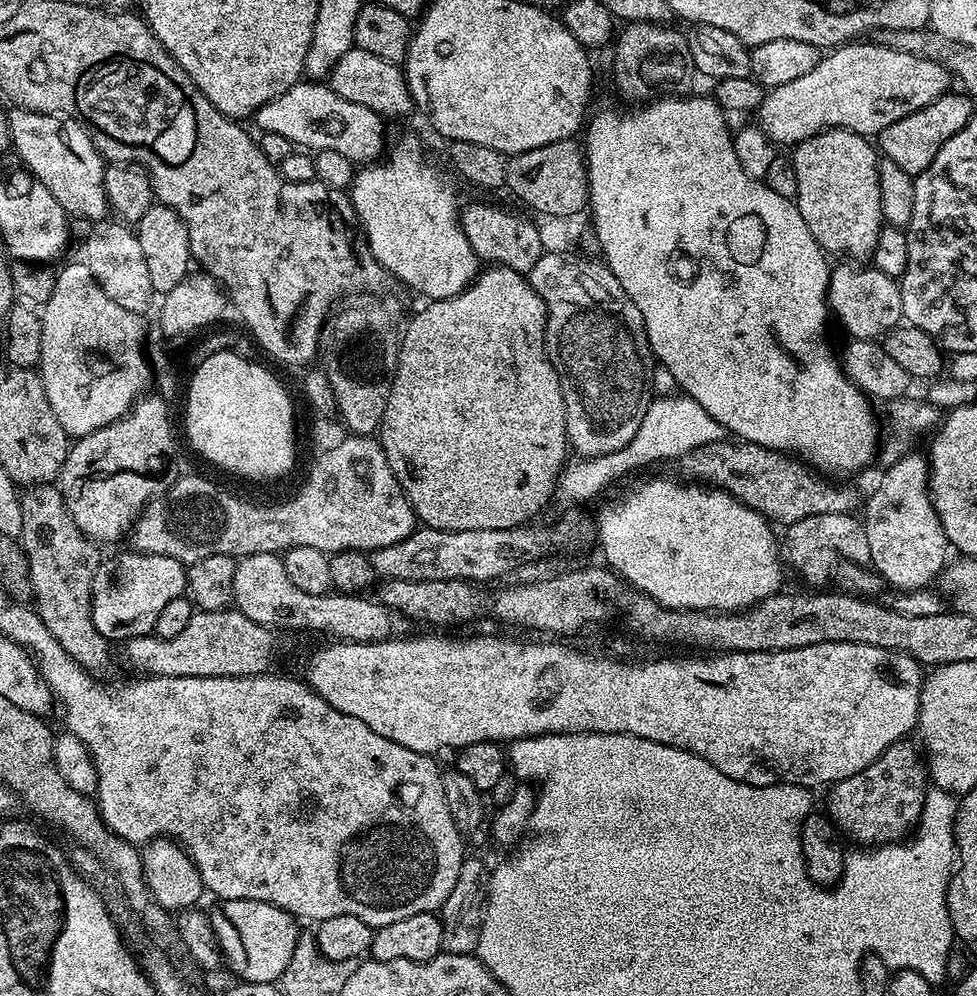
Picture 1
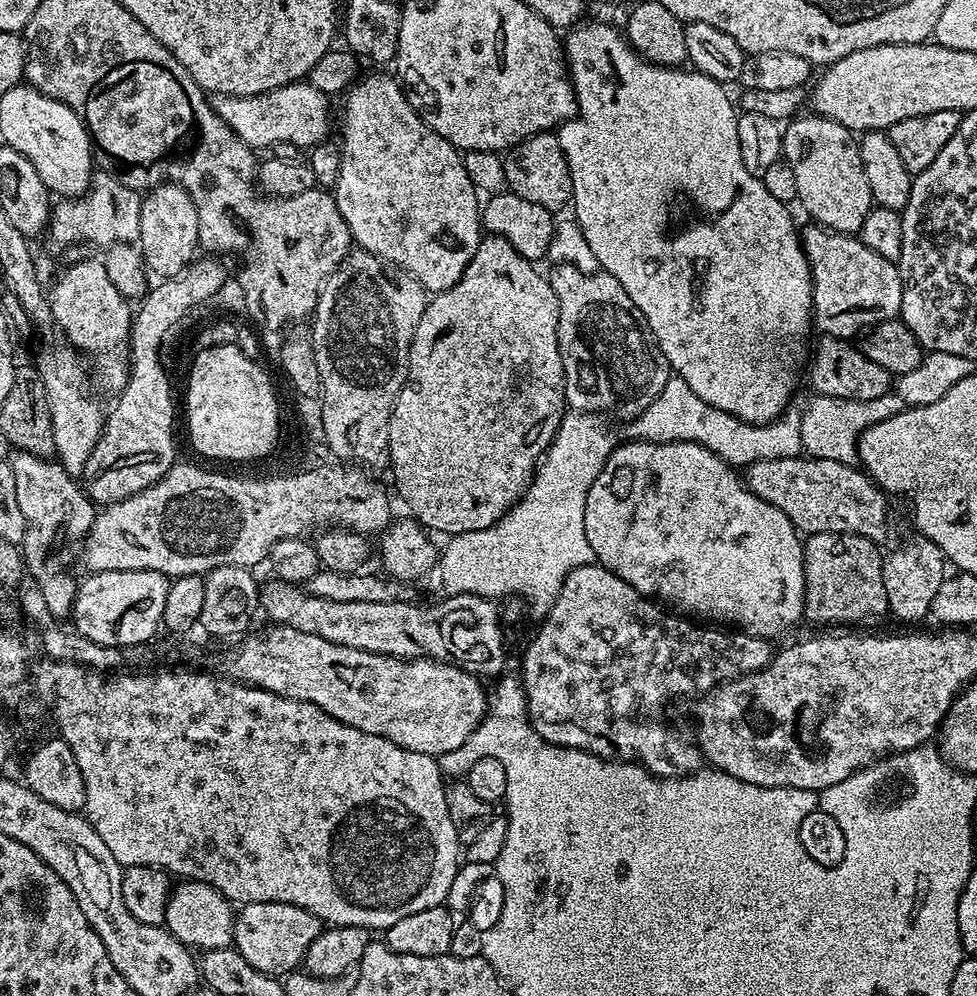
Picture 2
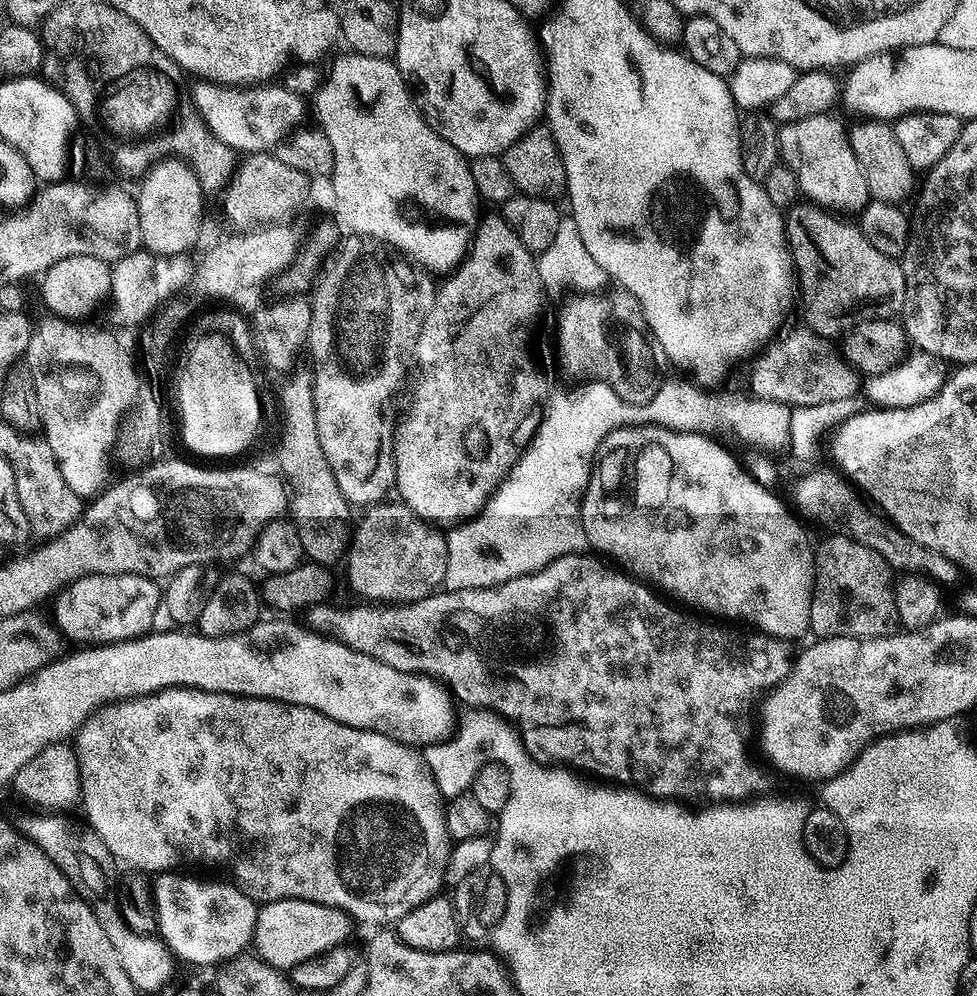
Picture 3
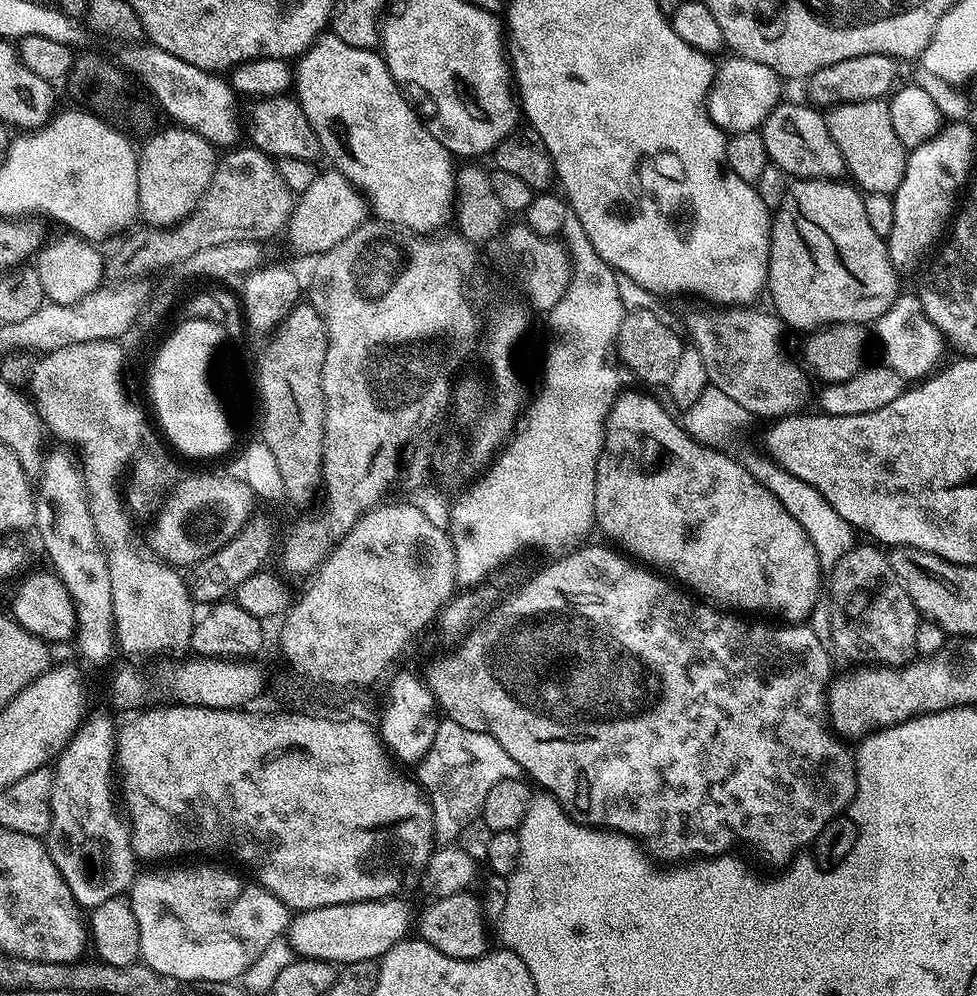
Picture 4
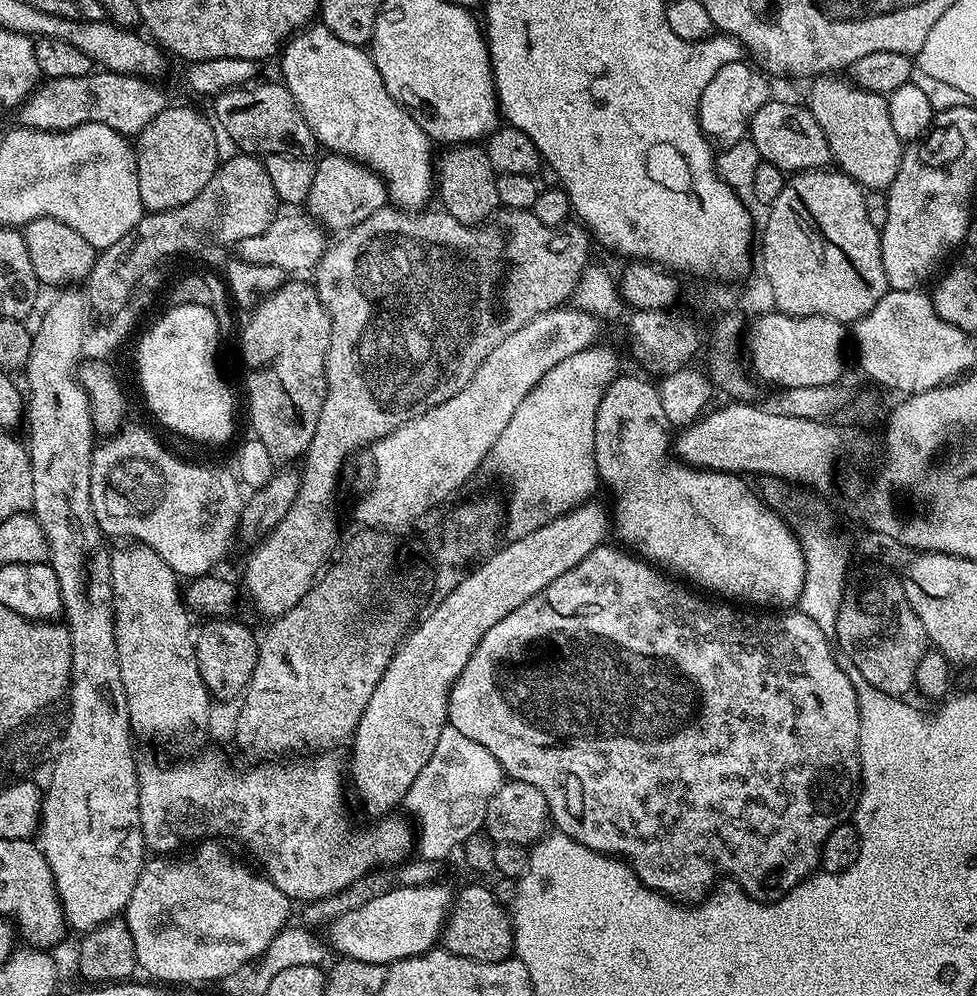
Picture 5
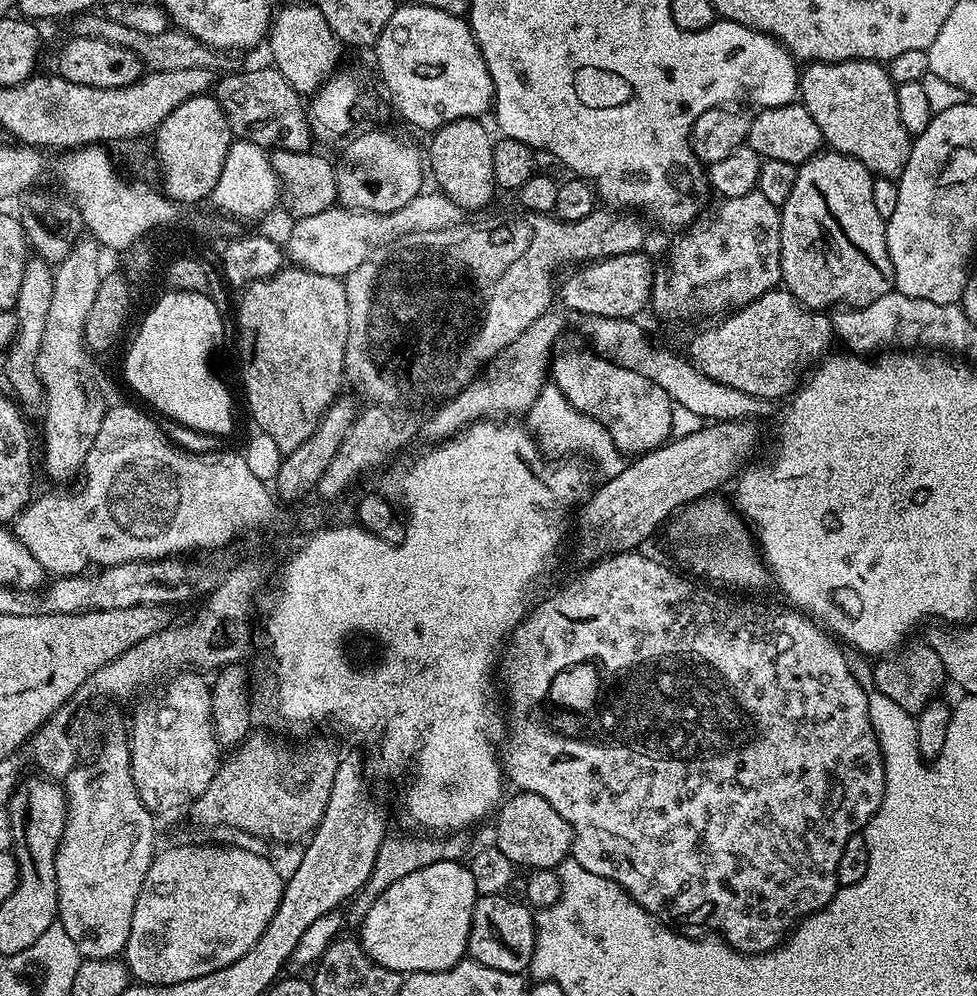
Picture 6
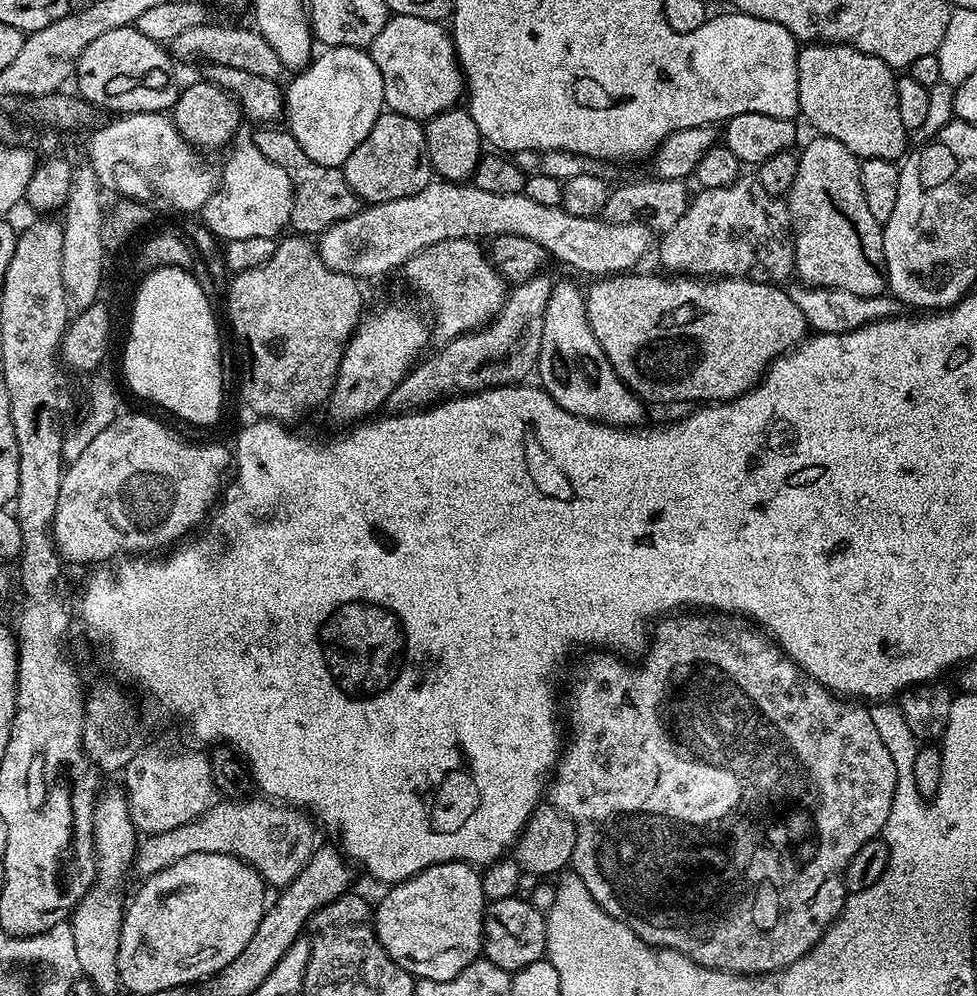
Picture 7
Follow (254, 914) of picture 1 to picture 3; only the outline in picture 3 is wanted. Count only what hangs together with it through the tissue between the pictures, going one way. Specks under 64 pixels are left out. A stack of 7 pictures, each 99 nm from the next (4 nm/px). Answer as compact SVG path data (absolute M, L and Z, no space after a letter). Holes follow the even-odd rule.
M279 900L263 905L256 916L254 952L271 968L291 970L302 962L332 948L347 945L354 921L340 908L305 900Z

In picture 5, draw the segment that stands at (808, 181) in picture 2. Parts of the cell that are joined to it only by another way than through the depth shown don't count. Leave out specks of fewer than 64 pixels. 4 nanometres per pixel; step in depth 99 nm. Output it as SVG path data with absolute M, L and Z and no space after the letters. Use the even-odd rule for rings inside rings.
M769 99L754 114L750 139L761 161L778 166L785 174L824 168L832 160L826 134L822 134L822 126L814 122L814 114L803 103L787 104L784 100Z

